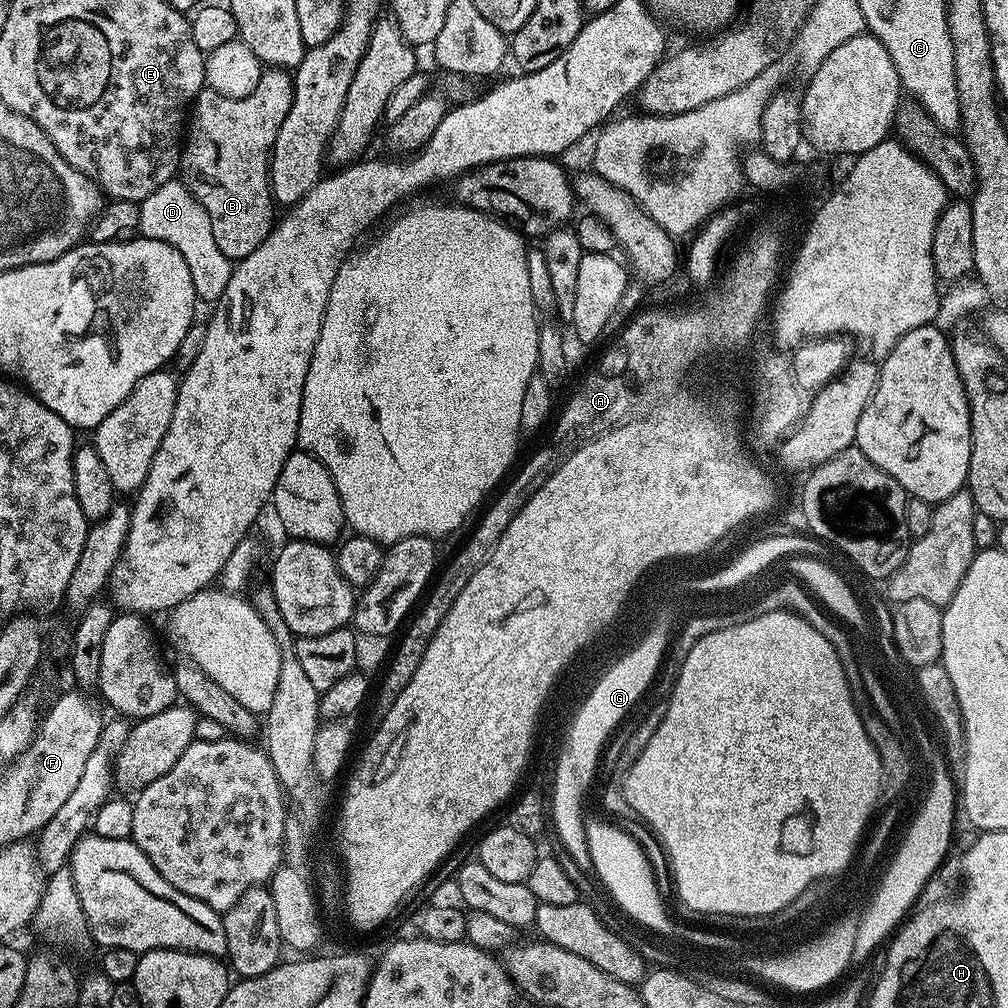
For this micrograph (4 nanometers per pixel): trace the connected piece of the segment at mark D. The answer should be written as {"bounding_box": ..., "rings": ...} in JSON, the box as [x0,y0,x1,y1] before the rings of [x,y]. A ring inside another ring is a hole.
{"bounding_box":[139,178,234,303],"rings":[[[176,178],[168,180],[139,205],[139,233],[147,240],[164,241],[173,245],[190,268],[197,297],[201,301],[211,301],[210,303],[219,301],[223,297],[234,266],[228,256],[219,250],[214,241],[209,215],[194,199],[187,185]]]}

